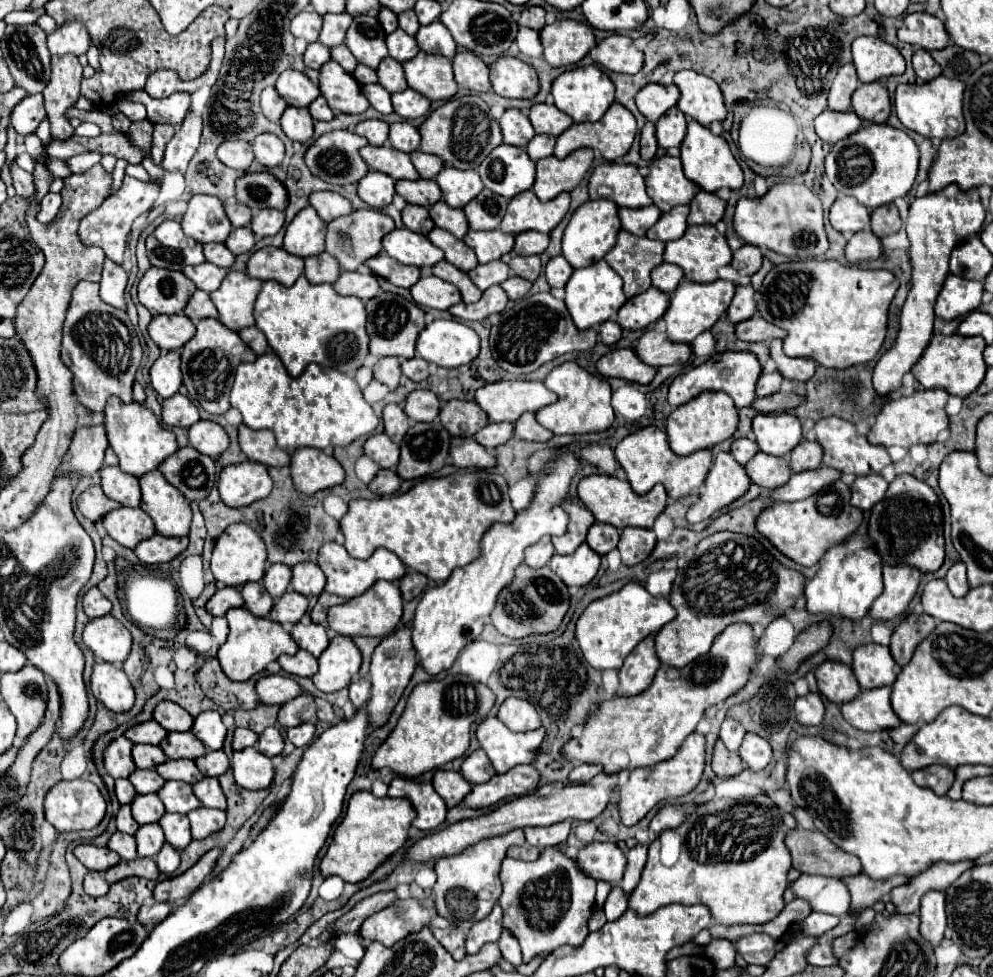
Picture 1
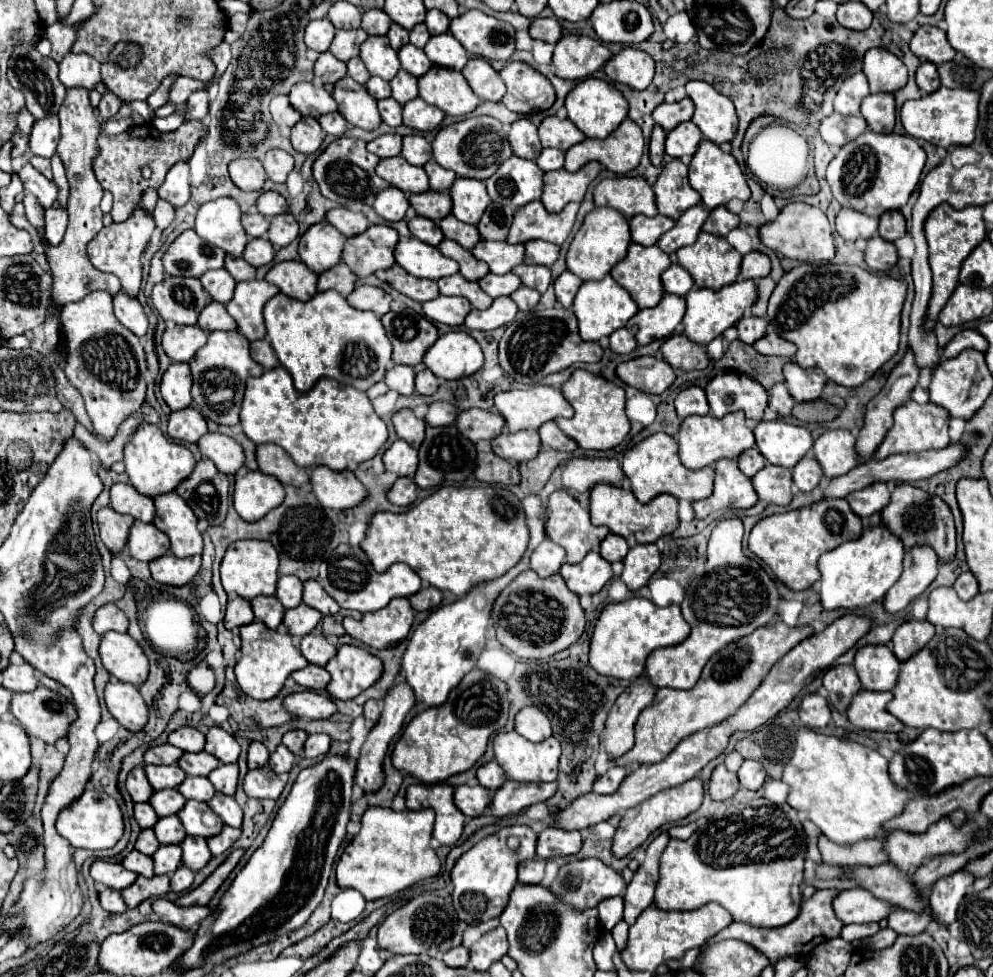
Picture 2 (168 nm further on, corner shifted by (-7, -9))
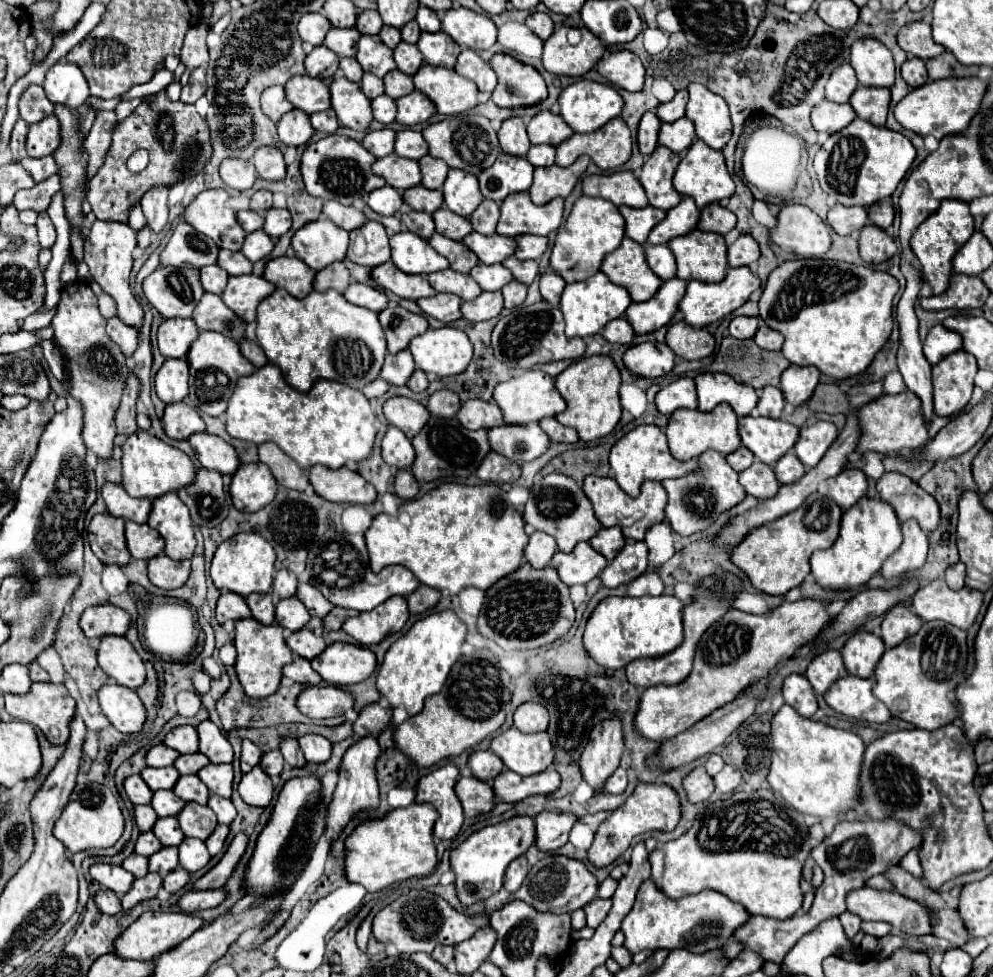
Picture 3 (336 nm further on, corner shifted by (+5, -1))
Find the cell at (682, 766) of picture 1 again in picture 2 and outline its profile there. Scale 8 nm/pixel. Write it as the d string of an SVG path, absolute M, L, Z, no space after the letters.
M696 775L694 779L688 779L686 783L678 785L678 787L668 787L666 791L660 791L658 795L652 795L650 799L642 801L638 807L632 807L624 813L624 817L620 819L620 825L616 829L616 835L614 835L614 845L612 845L612 851L616 857L624 857L628 855L630 851L634 851L636 847L640 847L648 835L652 831L656 831L658 827L662 827L664 823L676 823L684 817L688 817L692 811L696 811L702 803L702 797L704 797L704 783L702 779Z

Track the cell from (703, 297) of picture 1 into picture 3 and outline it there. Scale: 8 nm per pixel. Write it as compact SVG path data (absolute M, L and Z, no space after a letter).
M736 267L728 269L724 281L720 283L702 283L702 281L690 281L686 287L686 295L680 301L680 311L684 313L684 321L692 327L706 327L708 323L720 321L738 307L742 307L750 295L760 287L760 277L752 273L748 267Z

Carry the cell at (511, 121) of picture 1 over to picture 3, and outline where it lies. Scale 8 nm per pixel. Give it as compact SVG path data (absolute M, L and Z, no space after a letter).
M520 117L506 119L498 131L498 139L502 151L508 155L526 155L532 145L526 135L526 123Z

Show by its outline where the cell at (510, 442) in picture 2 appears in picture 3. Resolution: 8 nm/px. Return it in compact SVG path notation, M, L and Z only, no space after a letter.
M538 423L494 427L488 431L488 441L494 451L518 465L538 459L550 447L550 437Z

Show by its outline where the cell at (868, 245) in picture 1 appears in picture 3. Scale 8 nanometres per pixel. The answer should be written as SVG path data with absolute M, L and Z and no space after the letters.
M866 225L860 233L860 257L866 263L878 265L898 253L896 241L880 227Z

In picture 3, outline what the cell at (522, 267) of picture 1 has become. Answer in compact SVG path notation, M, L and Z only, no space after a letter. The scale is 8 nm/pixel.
M508 257L502 261L502 265L508 267L512 271L514 279L524 283L524 285L530 285L538 275L538 263L536 261L520 261L516 257Z

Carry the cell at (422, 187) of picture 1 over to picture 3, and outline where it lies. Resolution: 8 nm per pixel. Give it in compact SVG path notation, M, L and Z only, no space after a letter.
M422 185L406 189L402 195L404 195L406 205L410 205L412 209L418 209L418 211L426 211L426 213L434 213L436 209L440 209L444 205L442 191L430 191Z

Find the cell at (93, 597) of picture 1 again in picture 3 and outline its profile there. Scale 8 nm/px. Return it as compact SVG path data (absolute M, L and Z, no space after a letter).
M106 603L106 605L88 607L84 611L80 617L80 629L84 631L86 639L90 639L90 641L98 641L106 635L124 637L130 629L130 621L132 621L132 617L124 609Z

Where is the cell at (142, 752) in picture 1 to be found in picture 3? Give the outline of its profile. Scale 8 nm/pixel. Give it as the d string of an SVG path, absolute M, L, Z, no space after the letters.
M146 767L142 771L142 779L146 781L146 785L152 791L160 791L160 789L172 789L178 781L178 771L174 767L166 767L166 769L154 769L154 767Z

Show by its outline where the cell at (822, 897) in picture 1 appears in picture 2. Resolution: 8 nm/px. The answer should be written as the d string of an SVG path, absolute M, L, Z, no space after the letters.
M860 887L840 891L834 899L834 913L842 923L872 923L888 917L890 907L886 901L876 899Z

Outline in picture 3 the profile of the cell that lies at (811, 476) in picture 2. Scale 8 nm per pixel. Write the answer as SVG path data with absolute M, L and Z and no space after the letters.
M786 453L782 459L778 459L774 473L780 483L794 483L806 473L806 467L800 463L800 459L794 453Z

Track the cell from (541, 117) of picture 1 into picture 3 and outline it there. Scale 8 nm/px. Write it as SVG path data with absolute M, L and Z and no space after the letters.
M542 111L534 115L532 121L528 123L528 137L530 137L530 143L534 145L548 143L556 147L572 135L574 131L568 127L568 123L560 115L554 115L550 111Z

